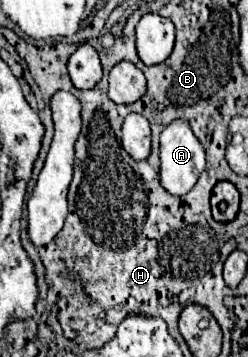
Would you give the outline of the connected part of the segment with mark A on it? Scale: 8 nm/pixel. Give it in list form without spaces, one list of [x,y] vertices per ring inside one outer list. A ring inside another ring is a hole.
[[[186,120],[170,122],[160,134],[160,184],[172,196],[188,194],[204,170],[204,148],[192,134]]]

